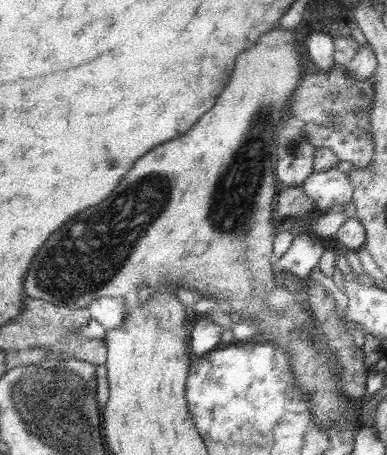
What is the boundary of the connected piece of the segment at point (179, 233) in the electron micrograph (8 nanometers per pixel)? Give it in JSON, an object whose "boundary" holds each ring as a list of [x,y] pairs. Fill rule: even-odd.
{"boundary":[[[272,29],[263,33],[253,46],[241,51],[236,56],[228,83],[206,114],[202,114],[186,133],[162,143],[162,147],[154,147],[146,157],[142,155],[100,205],[80,211],[70,218],[70,223],[48,235],[26,267],[21,294],[58,306],[82,309],[96,298],[131,299],[138,287],[148,287],[150,291],[159,287],[171,287],[176,291],[178,287],[193,289],[202,298],[225,303],[230,312],[240,313],[242,320],[252,320],[260,330],[256,331],[258,335],[253,342],[271,344],[288,354],[294,382],[308,398],[316,427],[331,427],[343,419],[359,427],[358,405],[338,391],[336,361],[332,359],[332,353],[316,341],[320,333],[306,315],[304,303],[294,302],[278,311],[278,315],[270,313],[265,304],[266,298],[278,286],[272,272],[272,239],[279,230],[271,221],[274,197],[279,190],[273,172],[273,141],[278,126],[290,118],[287,103],[301,80],[302,41],[292,30]]]}

